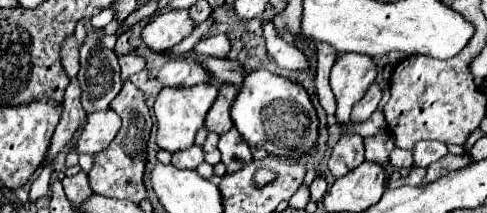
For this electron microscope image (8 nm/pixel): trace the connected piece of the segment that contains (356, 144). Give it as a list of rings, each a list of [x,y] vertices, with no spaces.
[[[345,133],[333,147],[329,157],[329,171],[335,177],[347,175],[351,169],[361,165],[363,159],[363,137],[357,133]]]

